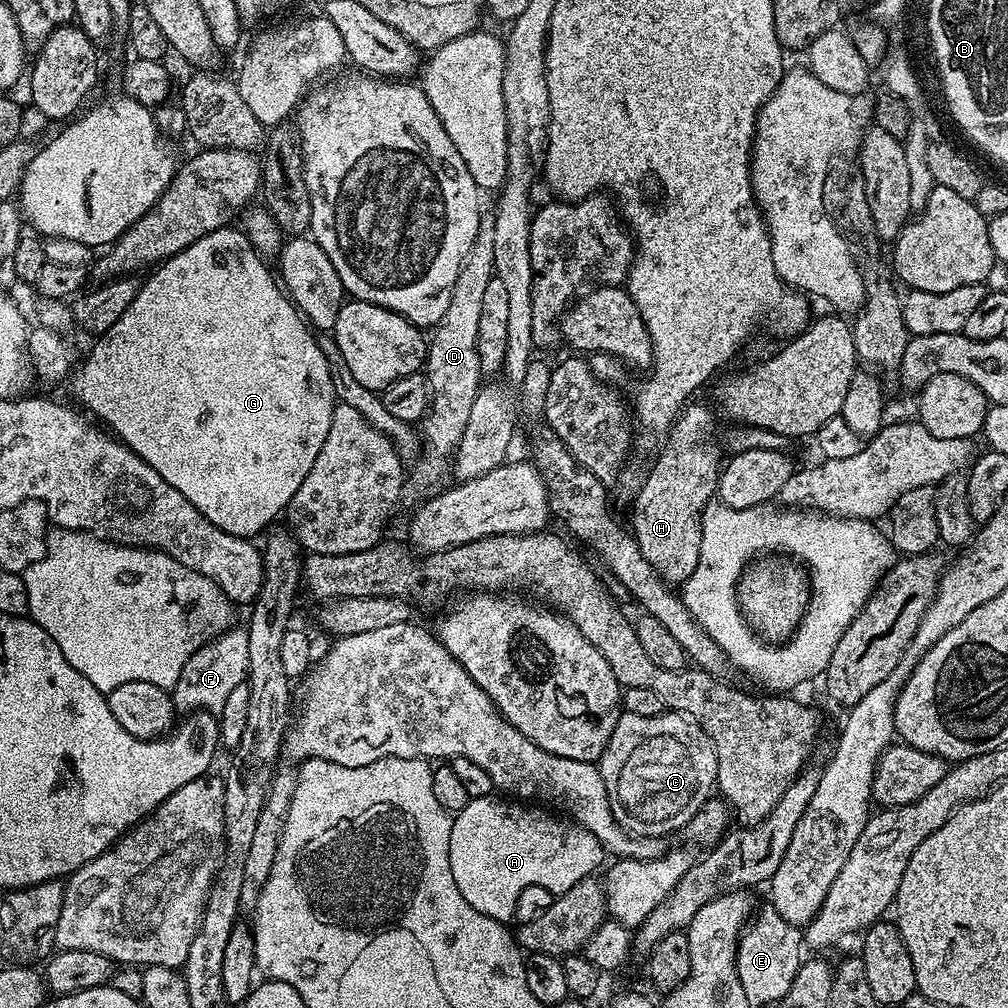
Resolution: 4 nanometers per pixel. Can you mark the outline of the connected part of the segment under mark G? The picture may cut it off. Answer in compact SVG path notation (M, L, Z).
M229 226L227 228L219 228L210 234L206 234L202 238L198 238L198 242L194 242L190 246L186 246L186 250L182 250L178 254L174 254L169 260L164 261L151 273L152 276L147 281L141 283L138 294L134 298L134 302L130 302L130 306L126 306L126 310L122 310L122 318L118 318L118 322L114 322L114 326L110 326L110 330L106 330L95 341L96 345L88 352L88 357L84 360L84 365L76 372L76 396L101 420L104 424L109 424L111 435L119 440L121 444L126 444L128 449L136 456L141 458L150 465L154 470L158 470L158 474L162 474L162 478L166 478L166 482L170 482L170 486L174 486L174 490L178 490L178 494L192 503L193 506L214 526L218 526L218 530L226 530L226 534L234 534L235 536L243 536L245 538L256 538L261 535L273 523L272 519L276 515L283 513L287 509L288 503L294 498L294 494L298 494L298 486L302 486L302 482L306 482L306 474L310 474L310 466L314 466L314 458L318 458L318 450L322 450L322 442L326 442L326 434L330 430L330 418L334 418L334 410L338 403L336 399L336 391L334 390L334 382L330 378L330 366L326 362L326 358L320 349L320 341L314 335L313 329L309 327L303 316L297 312L296 307L292 305L292 301L288 299L288 293L278 283L277 277L267 268L265 257L259 256L254 250L254 246L244 237L243 231L239 227Z

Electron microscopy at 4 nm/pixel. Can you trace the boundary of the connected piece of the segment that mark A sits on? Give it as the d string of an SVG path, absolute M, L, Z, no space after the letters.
M495 795L471 798L464 809L452 816L450 874L454 874L454 883L458 885L462 898L466 898L474 910L495 920L508 922L516 912L520 895L527 888L545 888L552 892L553 897L561 896L570 890L570 886L582 882L582 878L593 875L597 871L595 868L606 860L605 850L598 838L594 838L594 834L590 834L590 830L581 824L512 798L496 799Z

